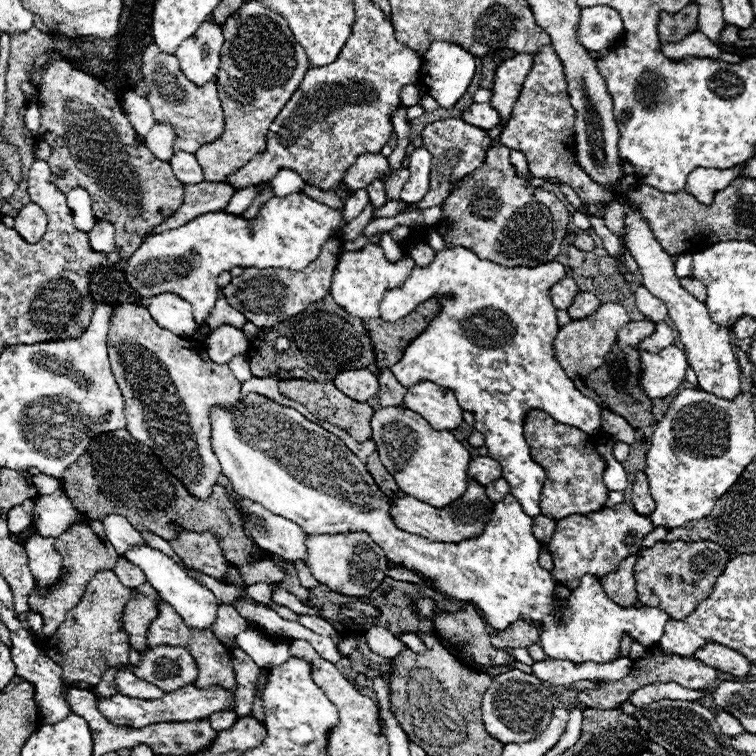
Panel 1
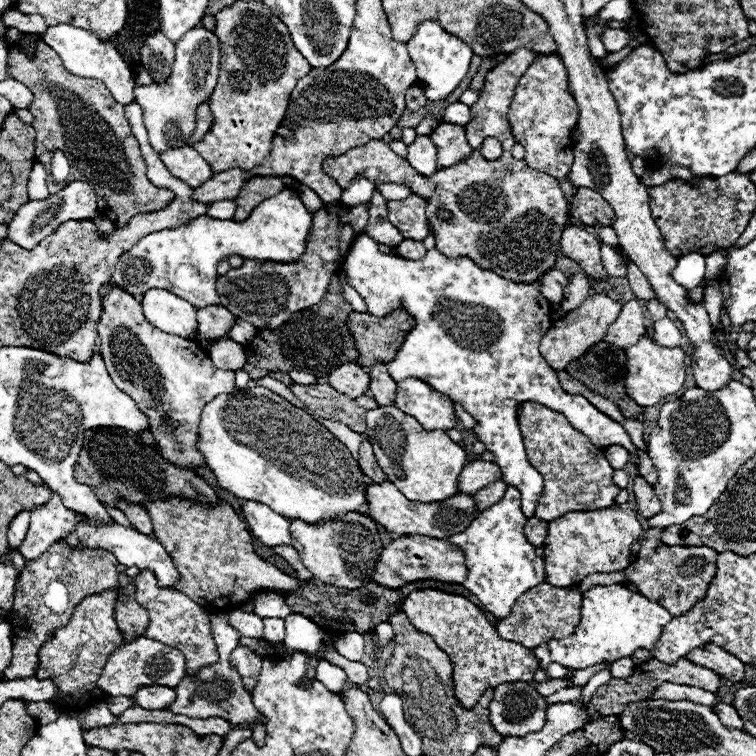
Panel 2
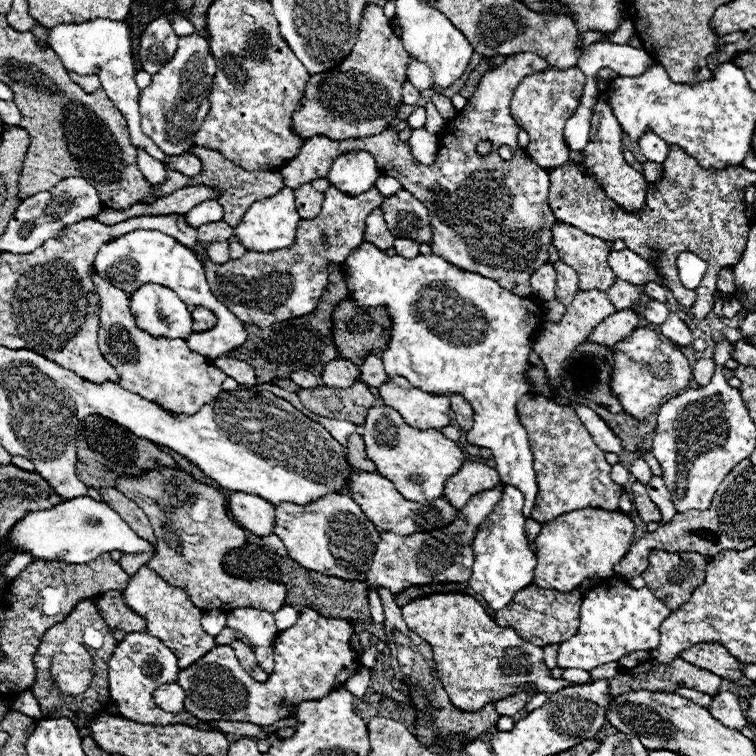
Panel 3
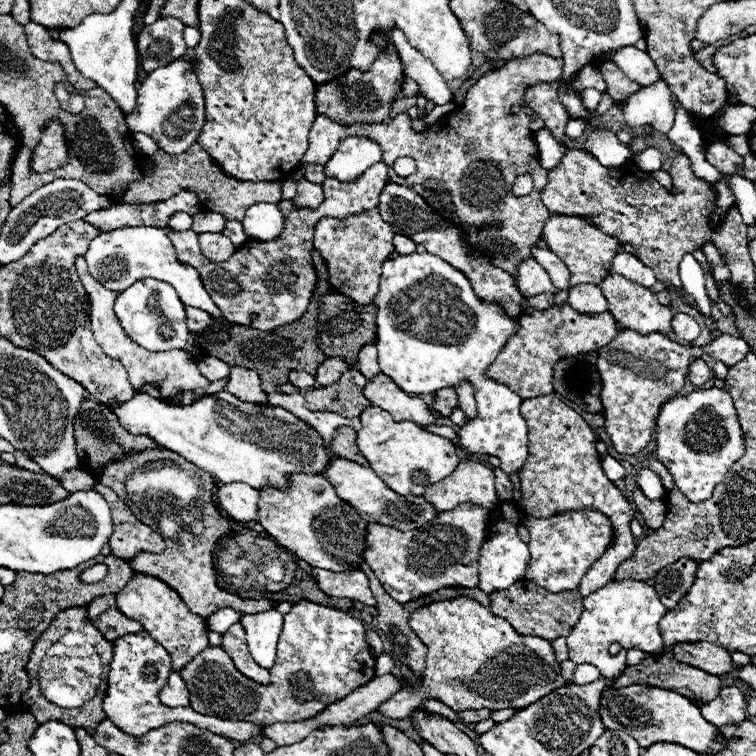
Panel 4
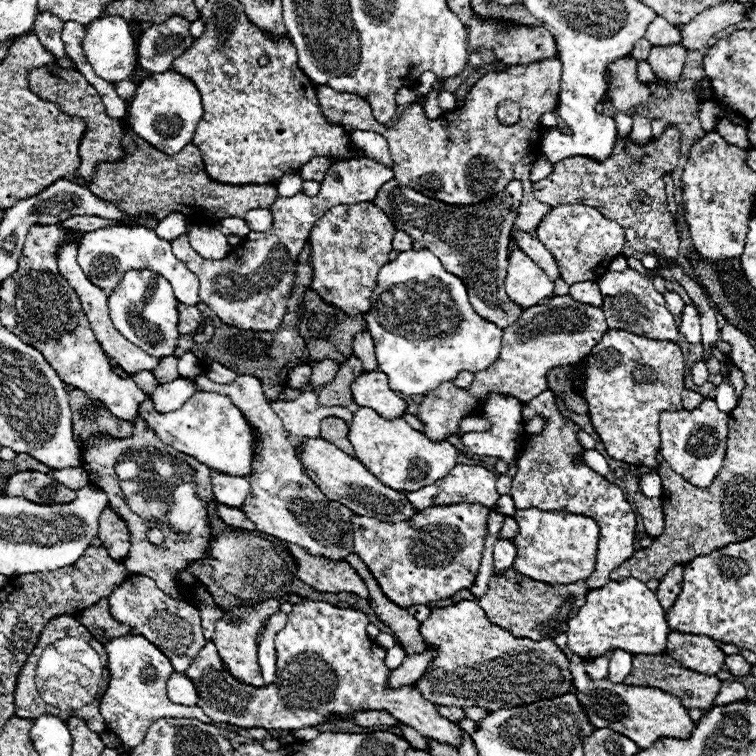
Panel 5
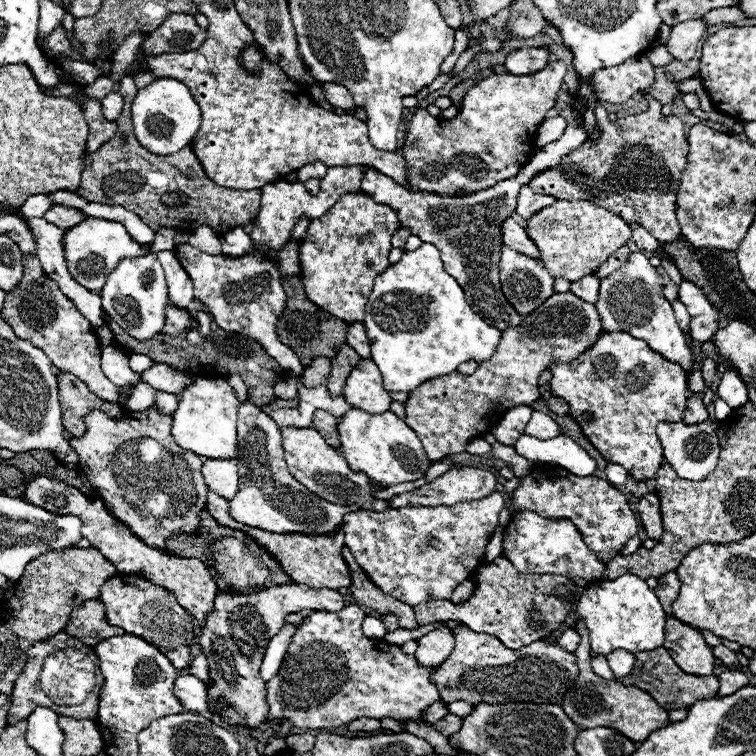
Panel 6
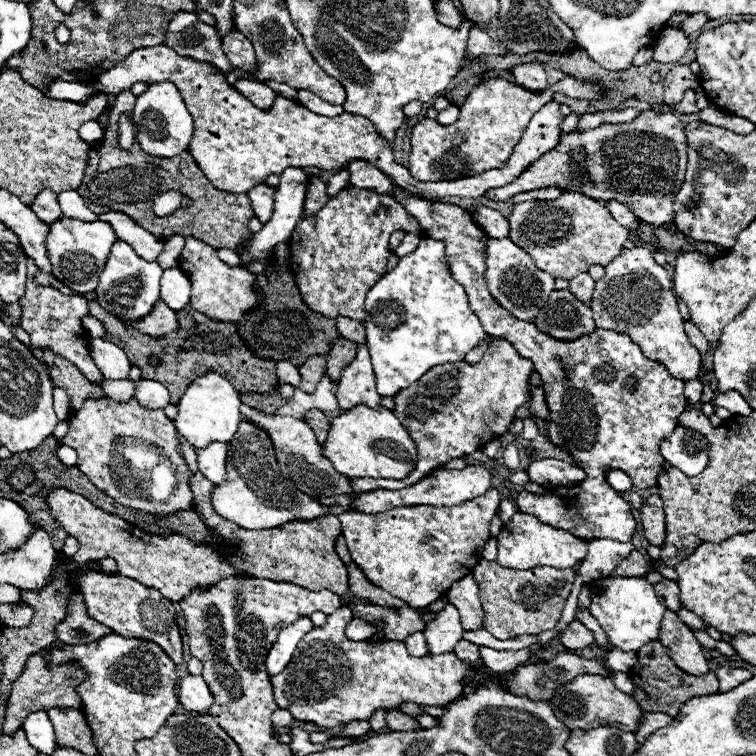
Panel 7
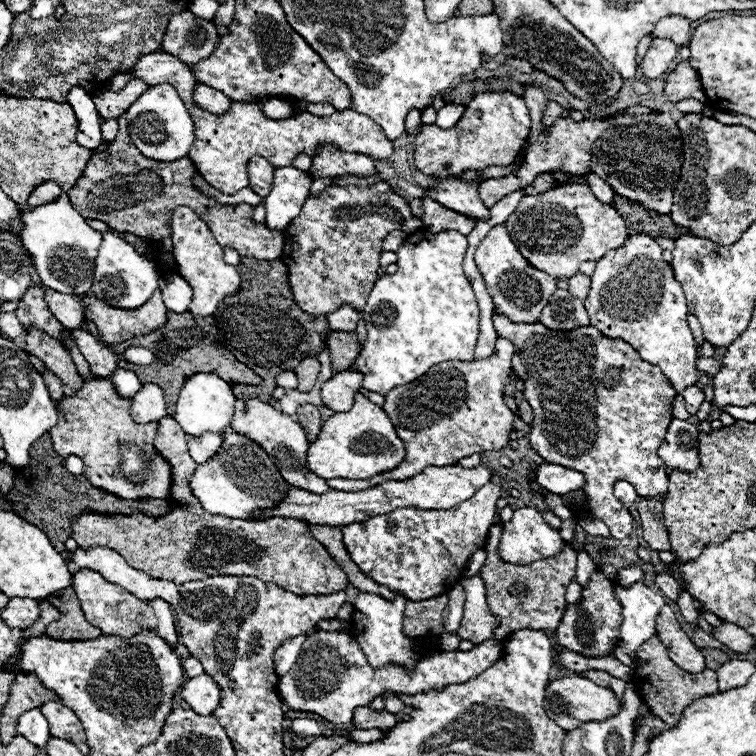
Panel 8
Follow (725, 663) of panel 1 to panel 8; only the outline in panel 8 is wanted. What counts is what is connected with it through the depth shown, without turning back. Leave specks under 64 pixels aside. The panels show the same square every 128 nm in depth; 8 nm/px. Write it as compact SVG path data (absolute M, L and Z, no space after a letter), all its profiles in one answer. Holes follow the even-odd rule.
M662 606L658 618L656 618L656 634L662 638L662 642L668 648L668 656L674 660L674 664L682 666L686 672L702 672L706 668L702 652L692 644L688 634L680 628L680 622L676 620L676 614L670 606Z

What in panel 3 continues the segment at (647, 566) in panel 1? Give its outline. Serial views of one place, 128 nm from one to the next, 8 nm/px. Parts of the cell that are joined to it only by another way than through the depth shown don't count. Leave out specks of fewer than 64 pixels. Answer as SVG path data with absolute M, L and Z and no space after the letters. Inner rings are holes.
M652 476L652 480L646 484L646 488L648 488L648 496L662 512L662 522L668 522L674 516L674 504L670 500L668 488L664 486L664 480L658 476ZM652 552L650 554L650 566L642 574L646 580L646 586L654 592L656 598L660 598L670 610L678 610L686 600L690 600L692 592L704 582L704 570L708 560L702 554L690 554L690 552Z

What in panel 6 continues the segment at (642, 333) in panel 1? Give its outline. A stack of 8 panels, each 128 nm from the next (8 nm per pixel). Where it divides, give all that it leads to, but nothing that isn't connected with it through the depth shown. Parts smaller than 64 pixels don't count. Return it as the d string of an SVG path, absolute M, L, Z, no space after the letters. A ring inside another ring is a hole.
M556 292L536 312L524 316L520 328L504 330L494 356L484 360L474 374L462 376L454 370L412 390L404 402L404 422L418 432L428 460L438 462L452 454L462 454L470 440L482 438L500 422L498 414L514 406L530 406L540 398L538 376L550 362L574 360L594 344L600 332L600 316L594 304L578 300L572 292Z

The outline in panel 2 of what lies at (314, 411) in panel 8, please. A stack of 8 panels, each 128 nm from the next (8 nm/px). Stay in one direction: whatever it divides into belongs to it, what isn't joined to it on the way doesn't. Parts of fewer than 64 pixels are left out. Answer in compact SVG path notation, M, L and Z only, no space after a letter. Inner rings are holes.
M362 440L360 450L358 450L358 466L362 468L362 472L372 478L374 482L384 482L386 476L382 472L382 468L376 464L374 460L374 452L372 452L372 444L368 440Z

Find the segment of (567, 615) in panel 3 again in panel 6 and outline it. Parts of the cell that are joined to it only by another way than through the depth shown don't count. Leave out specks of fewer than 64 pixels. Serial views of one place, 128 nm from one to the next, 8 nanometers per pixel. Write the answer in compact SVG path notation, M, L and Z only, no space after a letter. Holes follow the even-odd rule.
M506 558L482 564L476 570L476 578L476 590L462 606L454 606L450 600L432 600L414 606L418 624L462 620L470 630L496 636L504 646L518 650L560 628L576 597L570 578L560 574L520 574Z

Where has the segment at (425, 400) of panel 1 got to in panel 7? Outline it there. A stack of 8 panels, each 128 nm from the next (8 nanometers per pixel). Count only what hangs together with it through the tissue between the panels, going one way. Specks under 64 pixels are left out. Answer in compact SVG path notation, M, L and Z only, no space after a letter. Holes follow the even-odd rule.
M358 344L356 358L342 372L334 394L342 410L350 410L360 402L368 404L370 408L380 406L380 394L376 392L376 380L366 344Z

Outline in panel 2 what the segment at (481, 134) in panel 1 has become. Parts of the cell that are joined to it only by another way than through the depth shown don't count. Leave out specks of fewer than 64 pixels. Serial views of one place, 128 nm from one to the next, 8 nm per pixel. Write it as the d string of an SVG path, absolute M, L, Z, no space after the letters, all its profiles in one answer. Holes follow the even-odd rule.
M442 122L430 136L438 148L438 168L452 166L452 164L460 162L464 156L468 156L468 152L470 152L466 134L464 134L464 126L454 126L454 124ZM412 194L404 200L394 200L388 202L388 214L390 214L390 222L400 230L400 234L404 238L412 238L412 240L424 240L430 232L428 220L424 216L424 198Z

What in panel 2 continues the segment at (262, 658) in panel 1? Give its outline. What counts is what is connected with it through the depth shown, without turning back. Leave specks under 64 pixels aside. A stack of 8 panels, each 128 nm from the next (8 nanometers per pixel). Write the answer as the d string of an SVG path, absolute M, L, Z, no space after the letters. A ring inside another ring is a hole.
M290 614L285 620L286 638L282 640L286 648L296 648L296 650L306 650L306 652L316 652L322 640L324 630L312 622L310 618L302 614ZM320 662L318 666L318 674L322 678L322 684L330 690L330 692L342 692L346 686L346 674L342 668L332 666L330 662Z

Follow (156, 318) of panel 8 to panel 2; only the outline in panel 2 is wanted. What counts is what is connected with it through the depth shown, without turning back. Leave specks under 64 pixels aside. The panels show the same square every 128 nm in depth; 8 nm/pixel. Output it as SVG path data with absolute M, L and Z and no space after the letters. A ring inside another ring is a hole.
M206 306L196 310L198 338L218 338L230 330L234 324L234 314L224 306Z

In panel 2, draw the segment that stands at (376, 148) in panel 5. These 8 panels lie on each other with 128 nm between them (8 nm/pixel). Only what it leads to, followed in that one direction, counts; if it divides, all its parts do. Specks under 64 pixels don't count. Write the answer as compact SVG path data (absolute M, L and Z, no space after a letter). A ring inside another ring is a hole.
M356 176L348 188L342 190L342 204L346 206L358 206L362 202L370 202L372 194L376 190L376 184L370 182L366 176Z

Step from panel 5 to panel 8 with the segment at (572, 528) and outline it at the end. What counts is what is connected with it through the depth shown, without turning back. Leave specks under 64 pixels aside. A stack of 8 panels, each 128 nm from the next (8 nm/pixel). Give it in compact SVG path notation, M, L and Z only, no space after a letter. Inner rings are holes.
M524 506L504 524L498 552L506 562L530 564L534 560L556 556L562 550L562 544L564 540L558 530L546 524L536 508Z

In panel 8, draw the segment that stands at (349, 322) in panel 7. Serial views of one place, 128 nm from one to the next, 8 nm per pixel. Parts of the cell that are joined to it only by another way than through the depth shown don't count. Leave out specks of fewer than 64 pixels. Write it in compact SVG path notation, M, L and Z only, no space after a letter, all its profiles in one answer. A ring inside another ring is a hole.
M342 304L342 306L338 308L338 312L326 314L326 320L328 320L330 330L334 330L334 328L342 328L342 332L344 332L344 330L350 332L350 330L354 330L356 324L358 324L358 320L360 320L360 312L354 310L352 306L348 306L348 304Z

